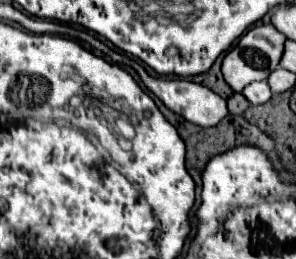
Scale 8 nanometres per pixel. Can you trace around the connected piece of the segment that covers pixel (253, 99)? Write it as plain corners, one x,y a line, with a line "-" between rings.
252,82
248,88
244,88
242,94
250,100
250,104
266,104
272,98
270,86
266,82

